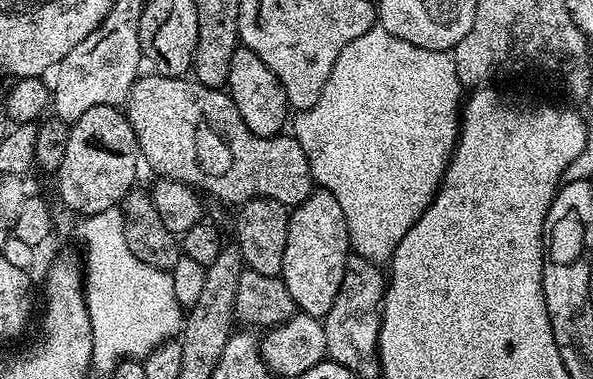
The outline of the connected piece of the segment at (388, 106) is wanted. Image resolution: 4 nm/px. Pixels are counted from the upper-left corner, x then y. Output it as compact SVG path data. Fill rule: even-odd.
M376 26L365 30L361 38L353 38L341 54L337 54L337 62L333 62L333 70L329 74L329 82L325 82L325 90L321 90L321 98L317 98L317 106L302 109L295 120L293 135L295 140L305 150L305 158L309 158L312 181L318 187L329 190L333 198L337 198L337 203L345 214L347 229L351 235L351 246L356 256L363 256L366 260L372 260L374 264L382 265L390 261L391 256L397 250L401 238L409 234L409 230L425 214L425 210L433 202L440 184L443 183L443 176L447 173L447 166L451 163L451 153L455 151L455 144L459 140L459 126L461 123L461 85L457 78L457 66L454 55L450 51L434 52L425 50L421 46L413 46L413 42L405 42L389 30L381 26Z

